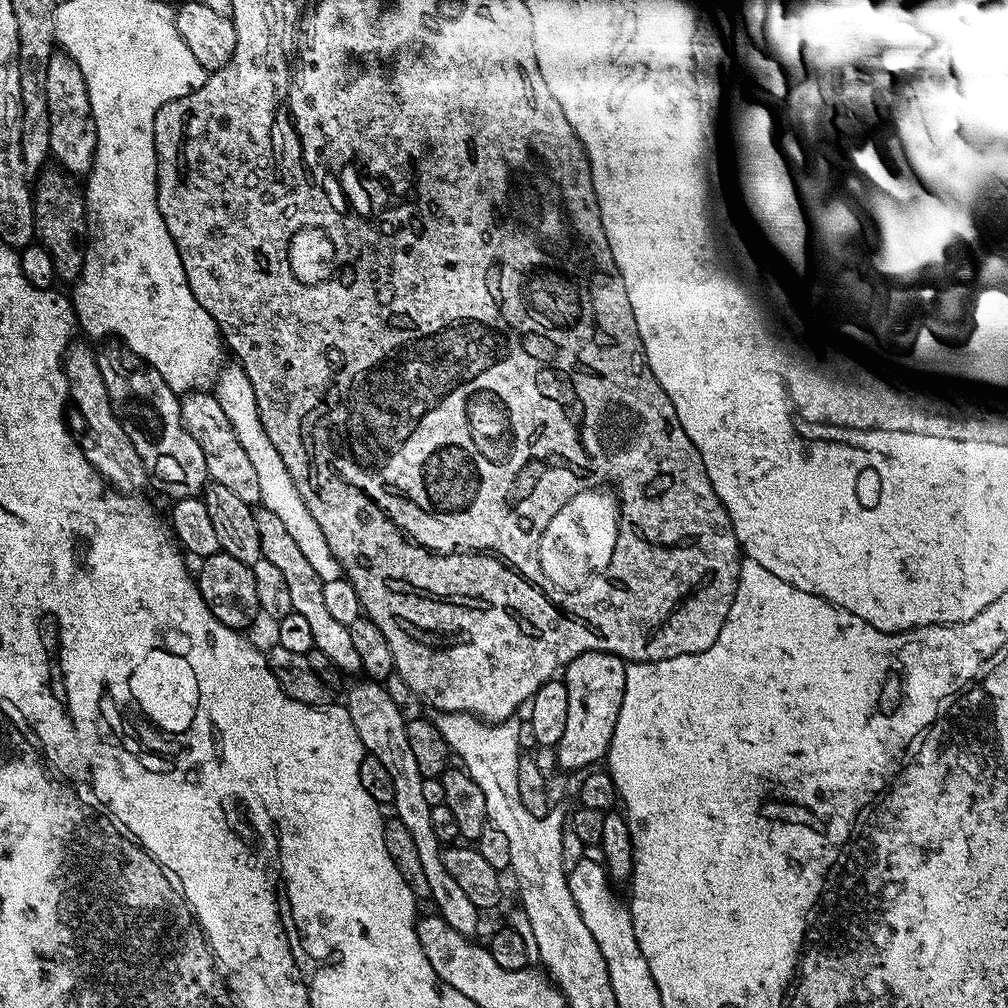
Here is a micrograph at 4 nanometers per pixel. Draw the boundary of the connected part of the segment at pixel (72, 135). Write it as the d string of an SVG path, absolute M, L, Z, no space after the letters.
M53 51L50 62L46 66L46 106L50 114L50 146L51 155L58 159L59 167L65 172L71 172L77 178L87 177L92 170L92 163L96 157L96 127L90 110L90 94L86 90L86 80L82 70L63 52Z

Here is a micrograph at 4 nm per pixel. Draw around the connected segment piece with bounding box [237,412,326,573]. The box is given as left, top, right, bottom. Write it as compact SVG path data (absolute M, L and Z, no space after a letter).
M244 412L244 416L240 416L240 433L237 434L242 449L246 450L250 462L253 463L254 472L257 474L259 503L264 503L263 511L274 514L274 518L278 518L278 522L282 522L282 526L286 526L286 534L290 534L290 538L294 538L294 542L298 542L298 550L302 550L302 554L306 554L306 562L310 562L310 566L314 566L316 572L323 573L325 571L324 556L326 557L324 535L318 522L310 514L301 485L298 486L292 481L292 476L288 473L287 462L280 457L279 450L272 445L271 438L264 433L263 422L260 412L254 416L252 416L252 412Z

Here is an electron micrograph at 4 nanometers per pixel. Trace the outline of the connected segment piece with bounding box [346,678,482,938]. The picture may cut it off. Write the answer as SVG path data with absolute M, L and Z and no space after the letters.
M361 678L348 692L346 707L350 714L350 722L354 722L356 739L362 742L365 753L371 759L382 761L390 776L394 778L394 790L396 797L393 800L395 817L403 822L409 830L414 846L417 847L418 858L422 861L422 874L426 874L428 883L428 896L436 903L435 911L449 924L458 934L469 938L475 937L480 928L481 909L466 898L466 893L458 882L454 882L454 874L446 870L444 865L444 846L434 832L433 822L430 819L433 805L428 803L422 796L422 784L425 777L418 770L418 762L414 762L414 750L410 750L410 742L406 734L406 716L400 713L396 700L384 689L383 683Z

